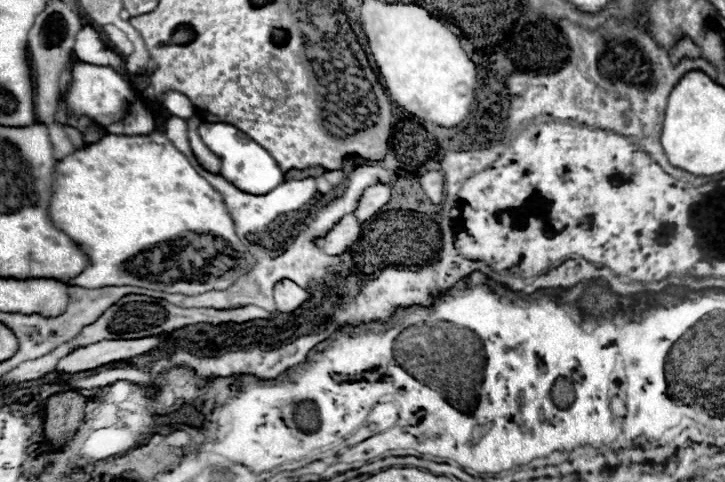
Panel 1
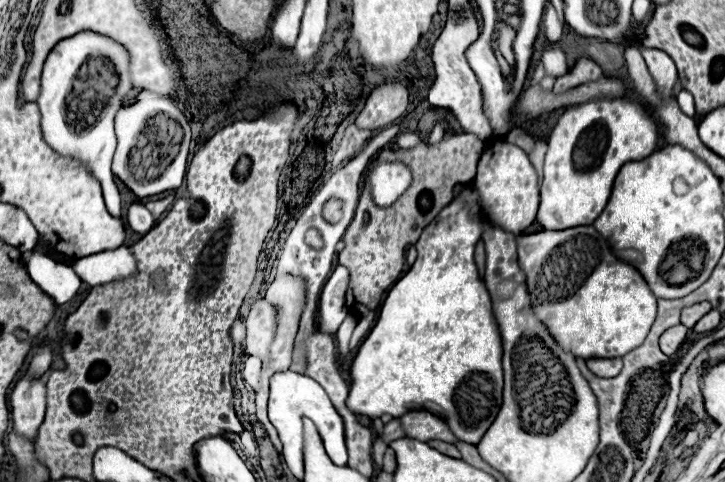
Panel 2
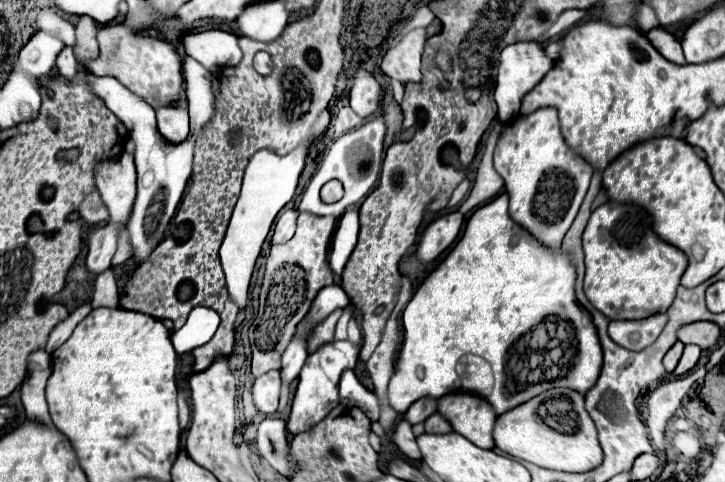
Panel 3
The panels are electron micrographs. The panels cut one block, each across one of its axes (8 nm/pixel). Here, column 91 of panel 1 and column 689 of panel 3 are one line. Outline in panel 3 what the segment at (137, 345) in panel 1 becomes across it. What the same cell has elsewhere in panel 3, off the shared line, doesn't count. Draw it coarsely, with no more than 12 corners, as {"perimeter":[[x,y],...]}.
{"perimeter":[[686,344],[684,354],[672,374],[688,372],[700,358],[700,348]]}

